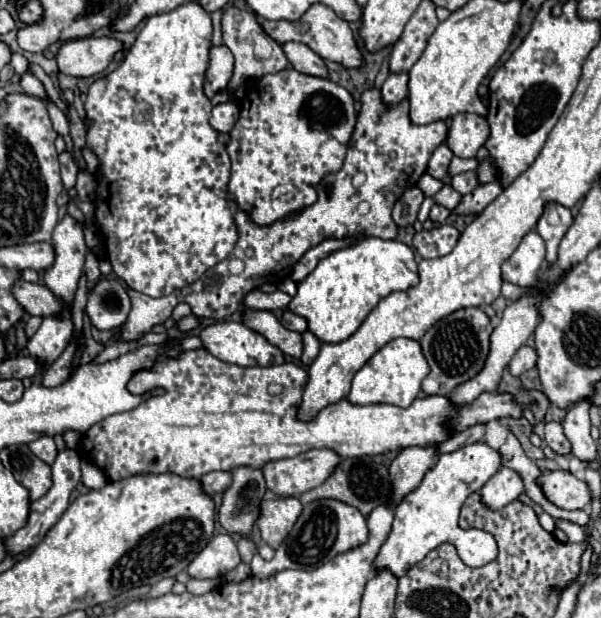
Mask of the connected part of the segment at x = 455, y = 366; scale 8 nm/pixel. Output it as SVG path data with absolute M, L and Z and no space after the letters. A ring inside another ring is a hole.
M478 307L458 309L434 323L420 339L422 353L430 365L430 373L422 381L422 391L426 395L450 395L460 383L472 379L484 367L484 361L488 357L490 333L490 319Z

